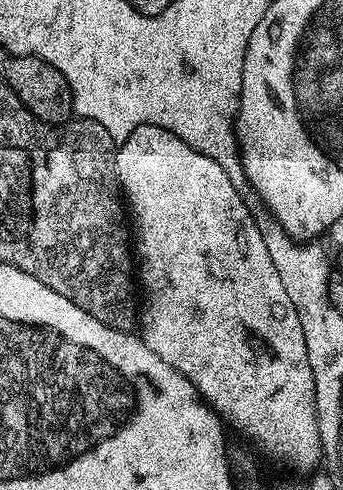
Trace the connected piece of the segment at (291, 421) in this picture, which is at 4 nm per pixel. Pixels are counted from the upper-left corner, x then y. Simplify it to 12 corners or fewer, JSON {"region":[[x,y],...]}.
{"region":[[118,146],[140,336],[231,431],[323,461],[296,304],[228,172]]}

